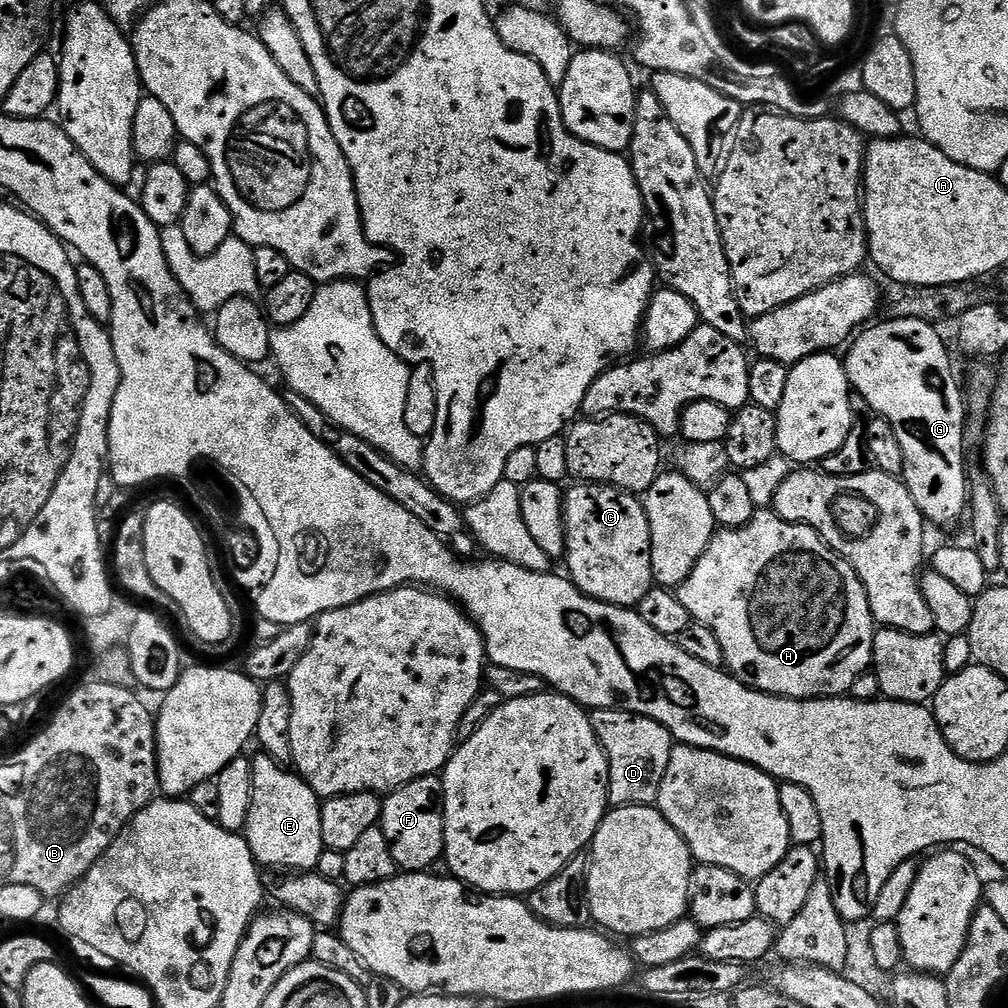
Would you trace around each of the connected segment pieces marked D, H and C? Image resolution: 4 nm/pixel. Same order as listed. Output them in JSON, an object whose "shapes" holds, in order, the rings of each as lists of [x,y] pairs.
{"shapes":[[[[598,708],[591,713],[592,729],[608,759],[608,802],[612,808],[642,808],[655,805],[674,737],[670,729],[637,712]]],[[[758,510],[752,515],[746,526],[717,531],[712,541],[706,546],[702,558],[698,558],[694,570],[690,570],[690,576],[686,578],[686,582],[680,584],[678,595],[682,606],[686,606],[686,610],[690,610],[695,623],[709,627],[714,632],[719,645],[722,646],[723,667],[734,679],[745,684],[747,688],[753,688],[771,696],[784,696],[787,700],[822,700],[843,697],[850,693],[854,682],[857,682],[861,675],[872,668],[872,647],[878,625],[872,618],[864,584],[850,566],[850,562],[844,559],[840,553],[835,552],[833,548],[828,547],[823,538],[807,524],[784,520],[781,516],[776,515],[775,511],[767,511]]],[[[576,482],[571,486],[573,488],[569,492],[567,489],[563,493],[564,554],[569,572],[567,575],[577,590],[586,593],[591,600],[600,600],[619,608],[635,609],[654,586],[650,558],[650,524],[641,497],[609,484]]]]}

